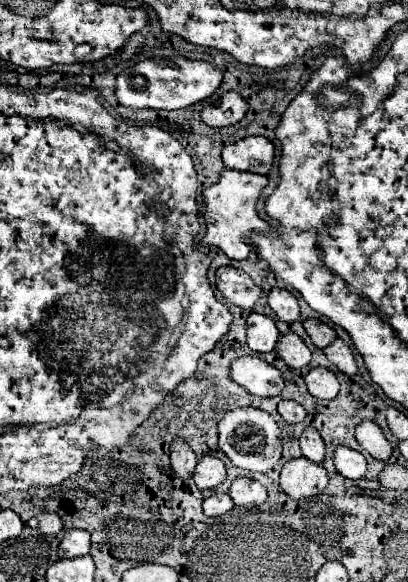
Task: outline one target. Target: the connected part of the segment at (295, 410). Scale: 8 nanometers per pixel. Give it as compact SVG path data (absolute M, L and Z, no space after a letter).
M281 400L281 402L279 402L277 412L279 412L279 414L283 416L283 420L285 420L285 422L289 422L289 424L303 422L303 420L305 420L305 416L307 416L305 408L303 408L301 404L297 404L295 400Z

